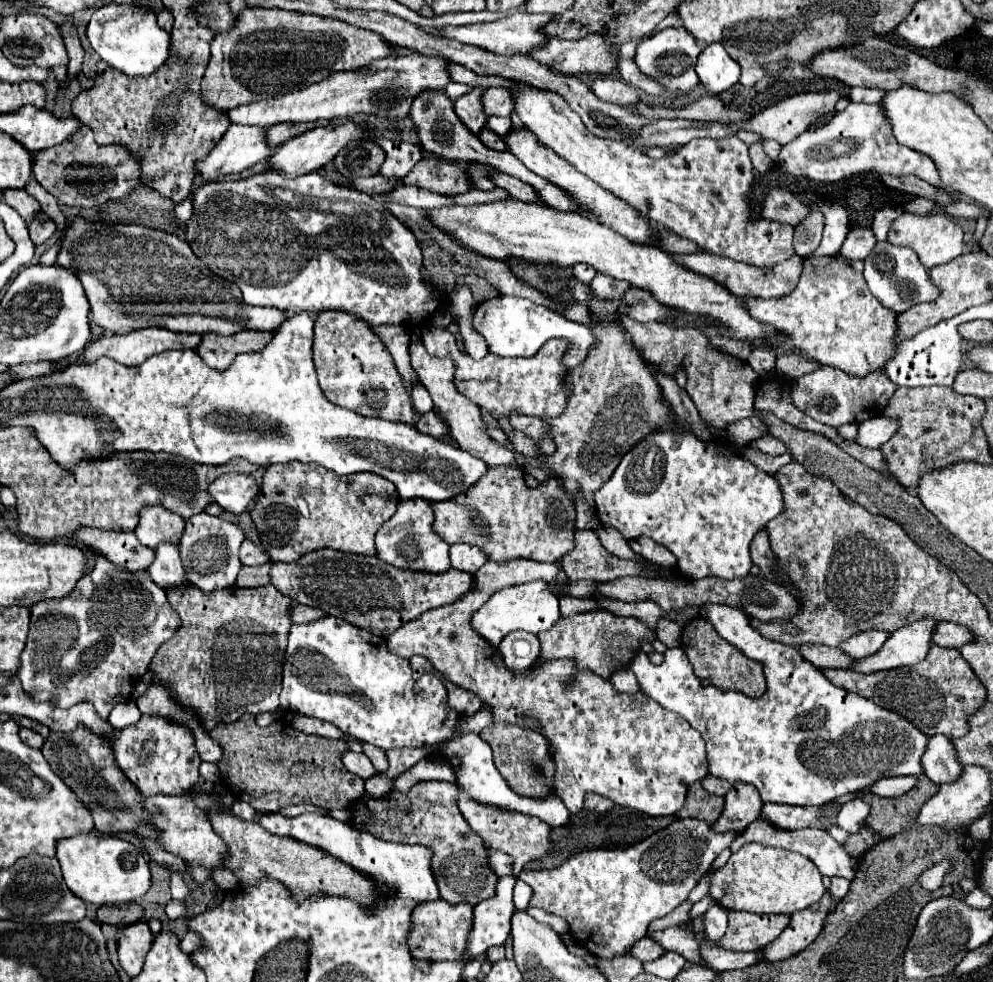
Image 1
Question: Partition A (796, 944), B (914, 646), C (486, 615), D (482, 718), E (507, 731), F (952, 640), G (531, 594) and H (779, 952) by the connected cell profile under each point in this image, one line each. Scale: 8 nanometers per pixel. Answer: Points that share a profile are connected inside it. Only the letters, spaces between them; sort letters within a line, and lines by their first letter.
A H
B
C G
D
E
F

